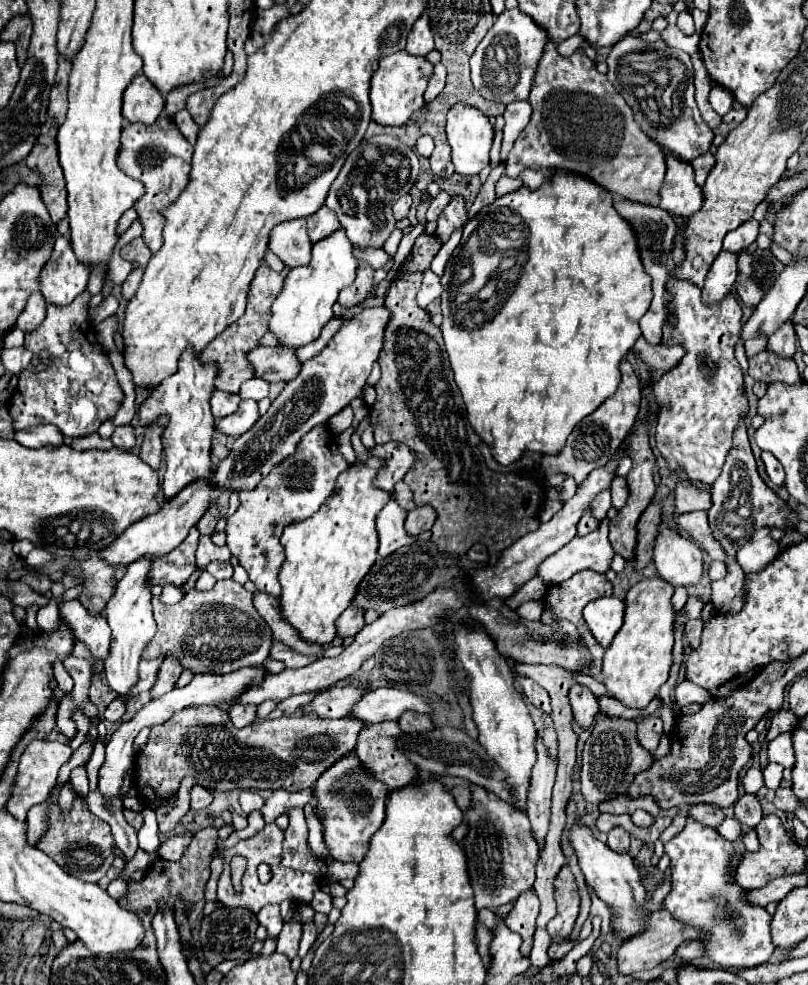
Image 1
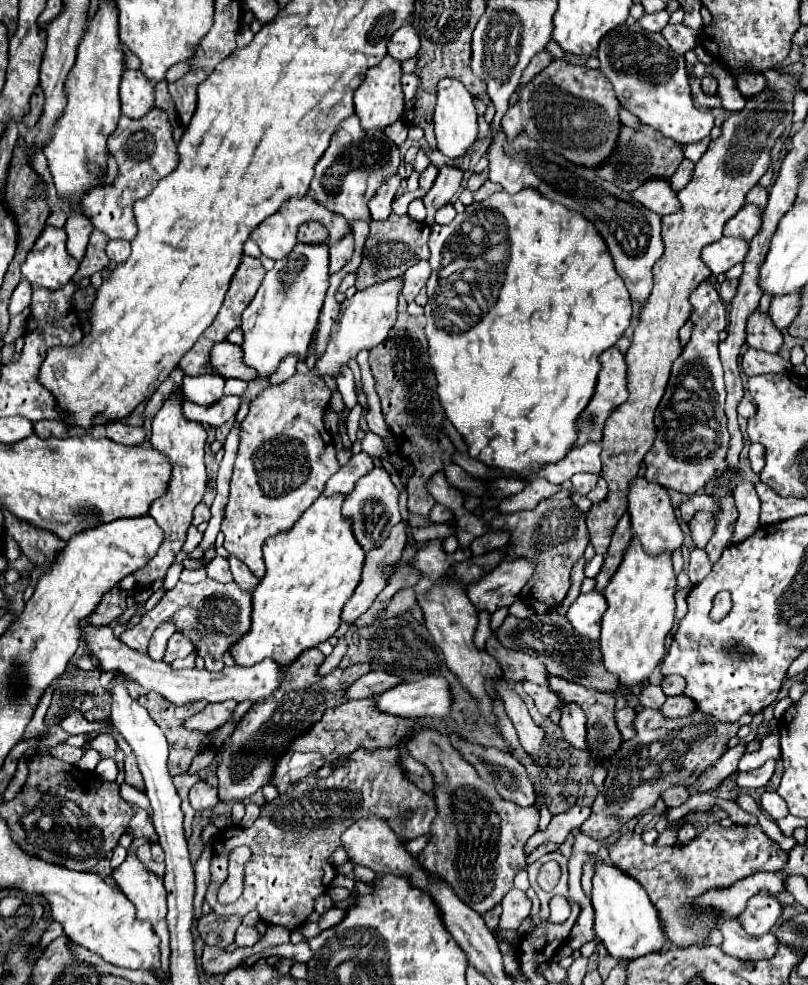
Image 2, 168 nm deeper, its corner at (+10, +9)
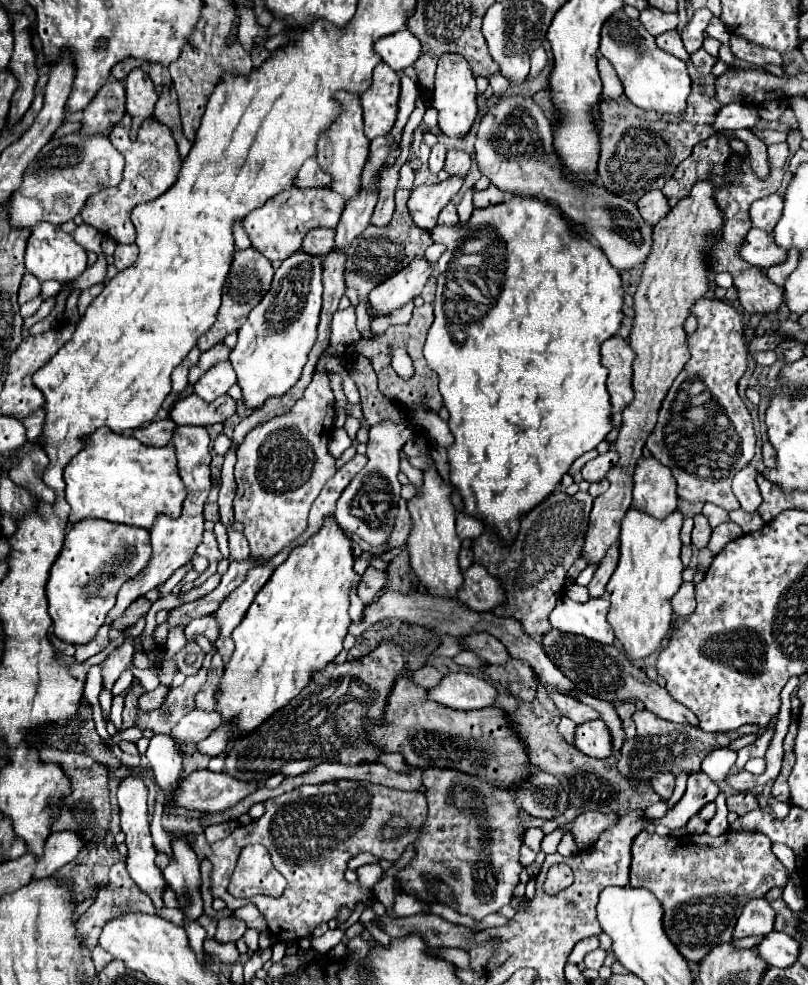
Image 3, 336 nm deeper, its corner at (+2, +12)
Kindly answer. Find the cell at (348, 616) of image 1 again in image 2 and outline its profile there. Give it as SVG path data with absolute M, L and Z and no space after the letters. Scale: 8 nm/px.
M398 523L392 527L390 537L382 543L380 549L372 549L370 553L366 553L362 581L342 611L344 623L354 623L362 613L366 613L378 593L388 585L386 573L390 573L390 569L394 569L394 565L400 561L404 543L406 523Z

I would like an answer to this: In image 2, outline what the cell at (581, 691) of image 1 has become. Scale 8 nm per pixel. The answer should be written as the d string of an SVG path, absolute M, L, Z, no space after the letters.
M564 705L560 719L562 737L576 749L588 749L586 745L586 715L578 705Z

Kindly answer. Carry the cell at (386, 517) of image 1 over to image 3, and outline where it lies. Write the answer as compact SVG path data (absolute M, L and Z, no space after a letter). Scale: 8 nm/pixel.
M380 422L370 428L370 440L368 440L368 464L364 470L360 470L350 486L342 492L338 506L336 506L336 520L338 524L350 532L356 534L360 540L368 542L370 546L378 548L388 544L388 538L394 530L396 514L398 514L398 500L400 500L400 482L398 482L398 450L406 444L408 438L412 438L414 428L408 422L392 424L392 422Z

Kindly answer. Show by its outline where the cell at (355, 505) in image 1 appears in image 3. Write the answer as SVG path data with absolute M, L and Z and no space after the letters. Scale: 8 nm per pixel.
M326 516L324 524L316 534L312 534L304 544L290 550L288 558L274 570L270 580L256 594L246 618L238 624L232 634L236 650L226 664L226 674L222 678L222 694L218 696L216 710L224 714L224 720L238 716L238 734L250 732L278 708L286 706L296 694L302 692L310 674L322 670L332 662L340 650L342 640L352 624L348 616L350 590L360 584L362 576L354 572L354 552L350 536L338 526L334 516Z

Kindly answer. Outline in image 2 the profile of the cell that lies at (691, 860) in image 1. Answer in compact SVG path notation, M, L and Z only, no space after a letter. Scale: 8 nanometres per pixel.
M726 919L720 931L724 935L724 943L720 945L722 951L738 959L770 959L778 949L778 939L774 935L748 935L738 919Z

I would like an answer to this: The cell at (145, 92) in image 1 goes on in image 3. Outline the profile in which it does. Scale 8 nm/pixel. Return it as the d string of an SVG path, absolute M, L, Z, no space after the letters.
M134 68L126 78L126 112L138 122L146 116L152 116L158 94L152 80L142 68Z

